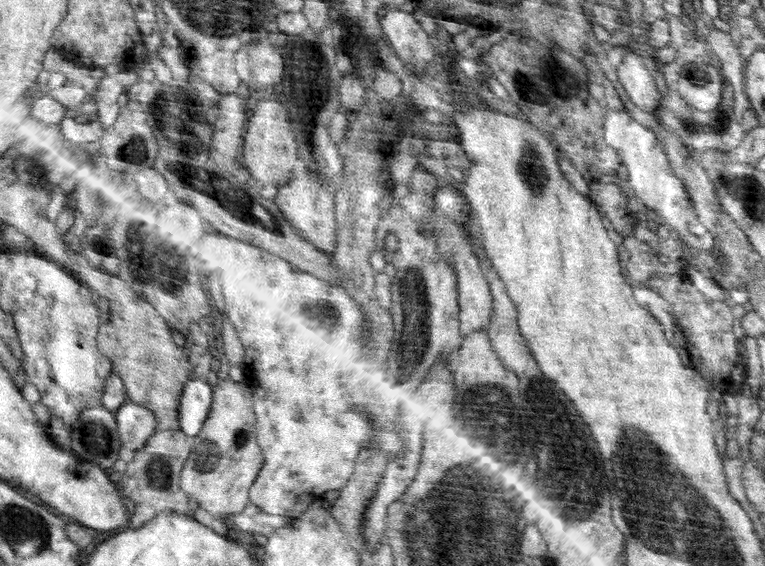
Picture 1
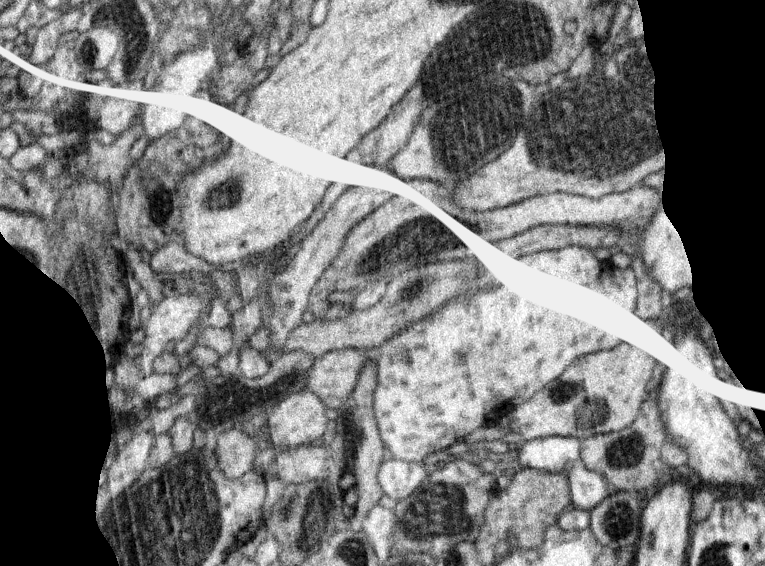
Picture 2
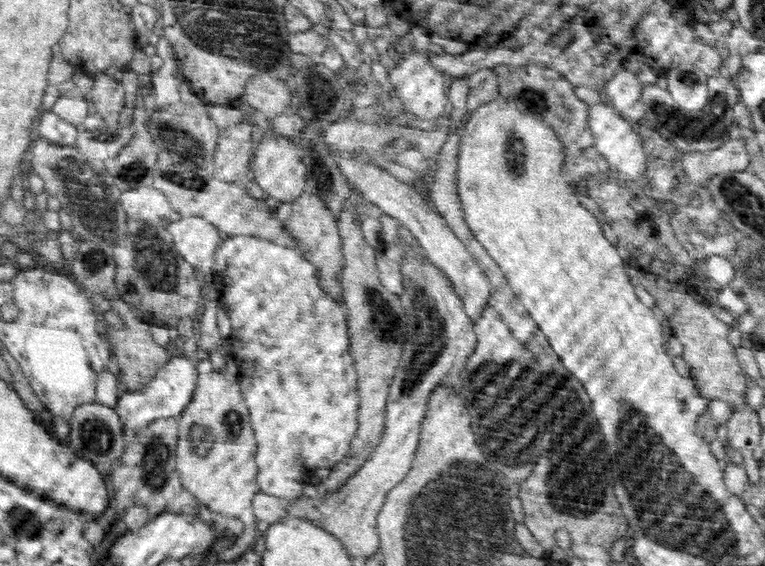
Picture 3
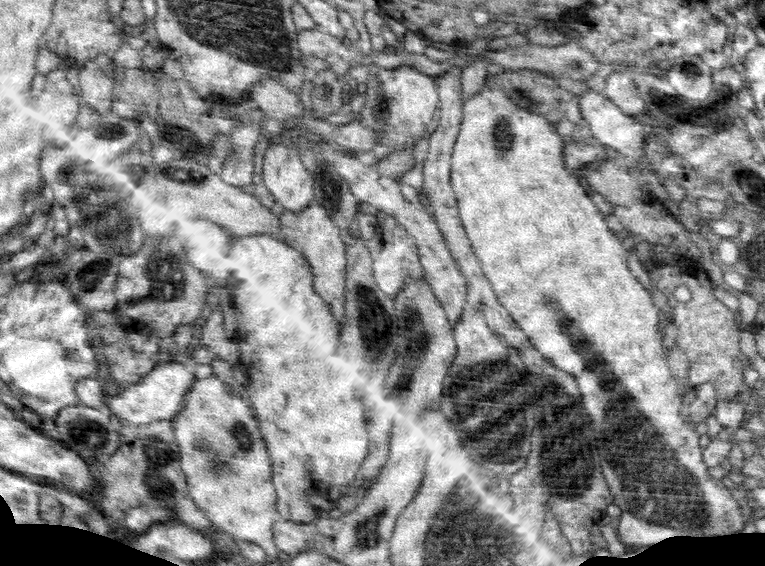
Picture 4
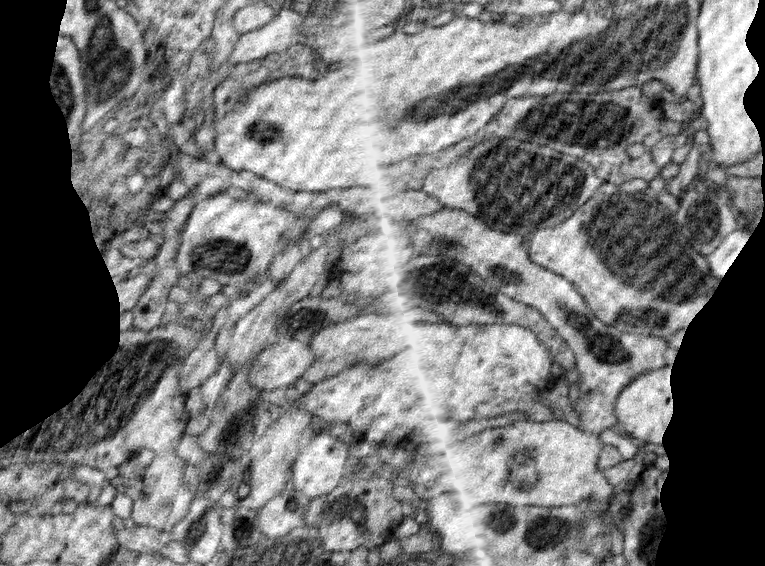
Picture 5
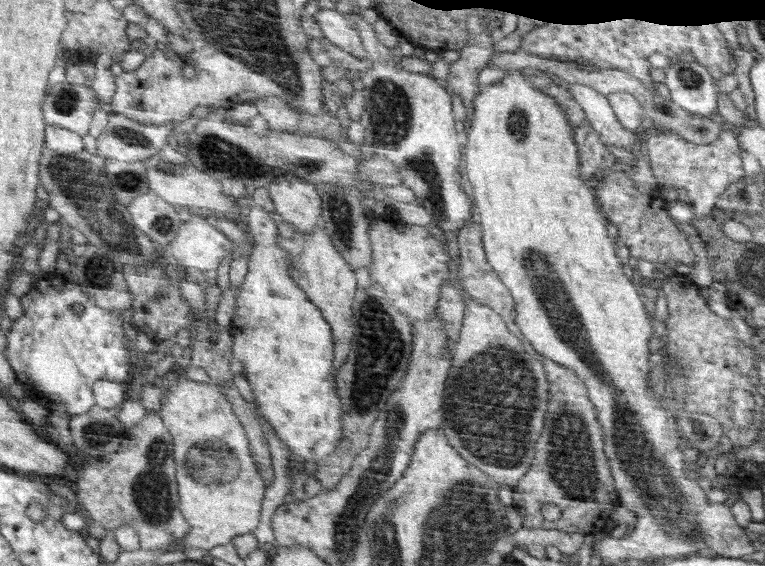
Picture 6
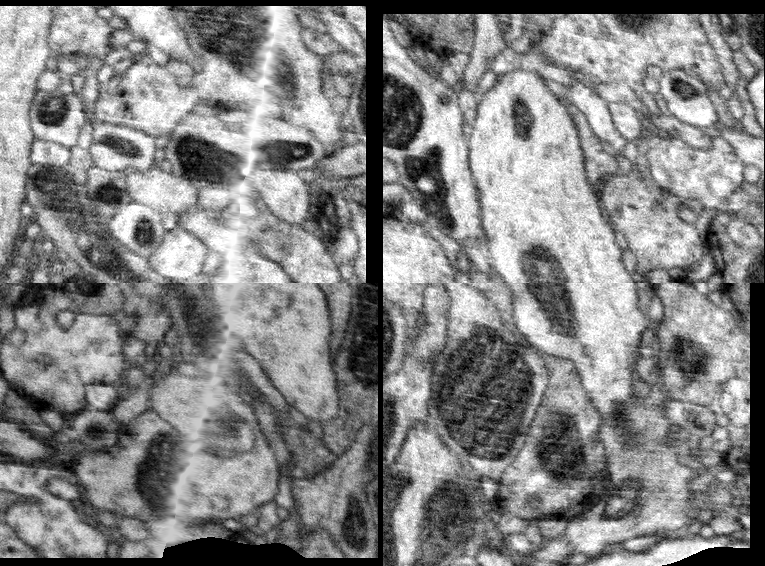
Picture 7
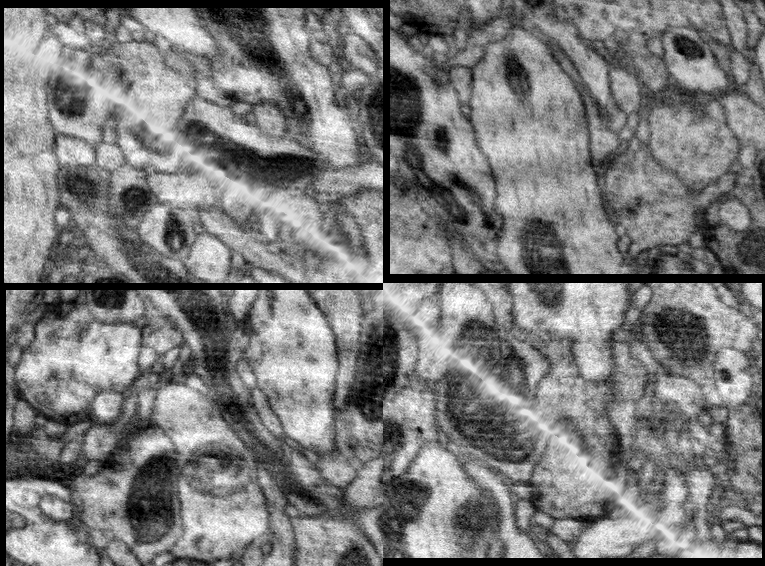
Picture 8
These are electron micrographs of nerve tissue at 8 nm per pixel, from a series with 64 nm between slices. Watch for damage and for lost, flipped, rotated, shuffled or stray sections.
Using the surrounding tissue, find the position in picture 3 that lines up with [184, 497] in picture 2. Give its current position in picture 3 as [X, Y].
[243, 26]

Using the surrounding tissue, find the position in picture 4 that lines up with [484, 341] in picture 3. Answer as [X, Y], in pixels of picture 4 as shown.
[466, 346]

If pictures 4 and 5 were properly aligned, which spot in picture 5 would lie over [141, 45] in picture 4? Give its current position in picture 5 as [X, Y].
[115, 485]

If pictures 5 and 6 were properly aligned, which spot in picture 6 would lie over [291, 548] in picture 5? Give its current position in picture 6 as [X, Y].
[120, 229]

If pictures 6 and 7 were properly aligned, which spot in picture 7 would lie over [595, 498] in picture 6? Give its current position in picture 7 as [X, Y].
[582, 485]

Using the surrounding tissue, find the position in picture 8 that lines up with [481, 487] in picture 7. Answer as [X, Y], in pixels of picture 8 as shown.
[510, 490]

